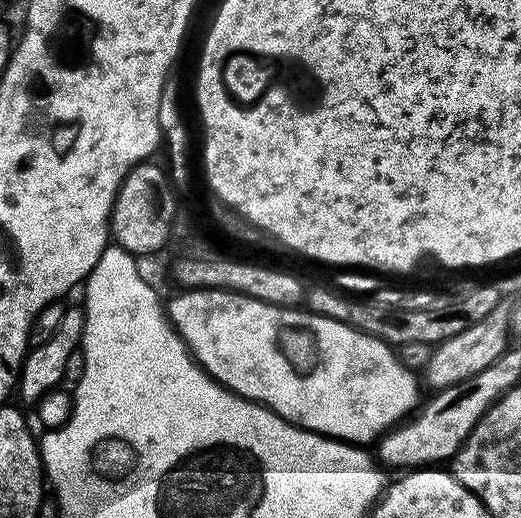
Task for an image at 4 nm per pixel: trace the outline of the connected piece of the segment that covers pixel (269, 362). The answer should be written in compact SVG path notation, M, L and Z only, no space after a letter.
M202 287L202 288L186 288L184 291L181 291L181 294L174 299L173 302L168 302L167 305L167 316L170 321L173 322L173 327L176 329L178 335L181 336L182 341L184 341L186 347L189 348L190 353L193 354L193 360L213 378L214 381L219 385L224 385L226 389L231 390L233 393L239 394L241 397L245 397L249 401L256 401L258 405L265 406L266 409L272 411L272 413L277 413L285 421L289 421L293 425L298 425L300 429L310 429L312 433L322 433L324 437L335 437L339 441L346 443L365 443L361 441L370 441L370 443L376 442L378 438L382 435L389 432L390 429L394 428L398 423L404 422L406 418L410 416L418 408L419 400L417 401L417 377L418 374L414 370L407 369L398 359L394 346L386 340L381 340L377 336L364 331L361 327L358 327L354 324L350 324L347 321L340 321L333 317L326 317L322 313L316 313L314 311L306 311L304 313L304 308L301 307L286 307L282 304L269 304L267 301L261 301L259 298L255 298L252 295L246 295L244 292L240 293L228 293L225 287L212 288L212 287Z

